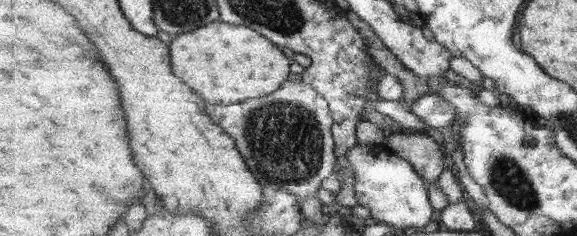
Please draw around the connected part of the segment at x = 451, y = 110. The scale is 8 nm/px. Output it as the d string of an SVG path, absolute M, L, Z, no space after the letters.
M440 94L423 95L415 103L409 105L410 110L430 127L447 127L453 125L456 109Z

